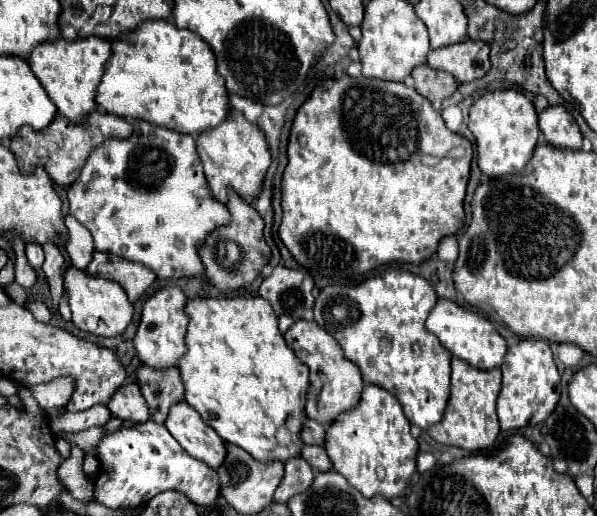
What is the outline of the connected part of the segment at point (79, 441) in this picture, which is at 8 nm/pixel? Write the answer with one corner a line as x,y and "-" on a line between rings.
89,429
83,433
59,433
57,437
65,439
67,443
77,445
85,455
96,457
95,448
101,439
101,435
103,435
103,429

